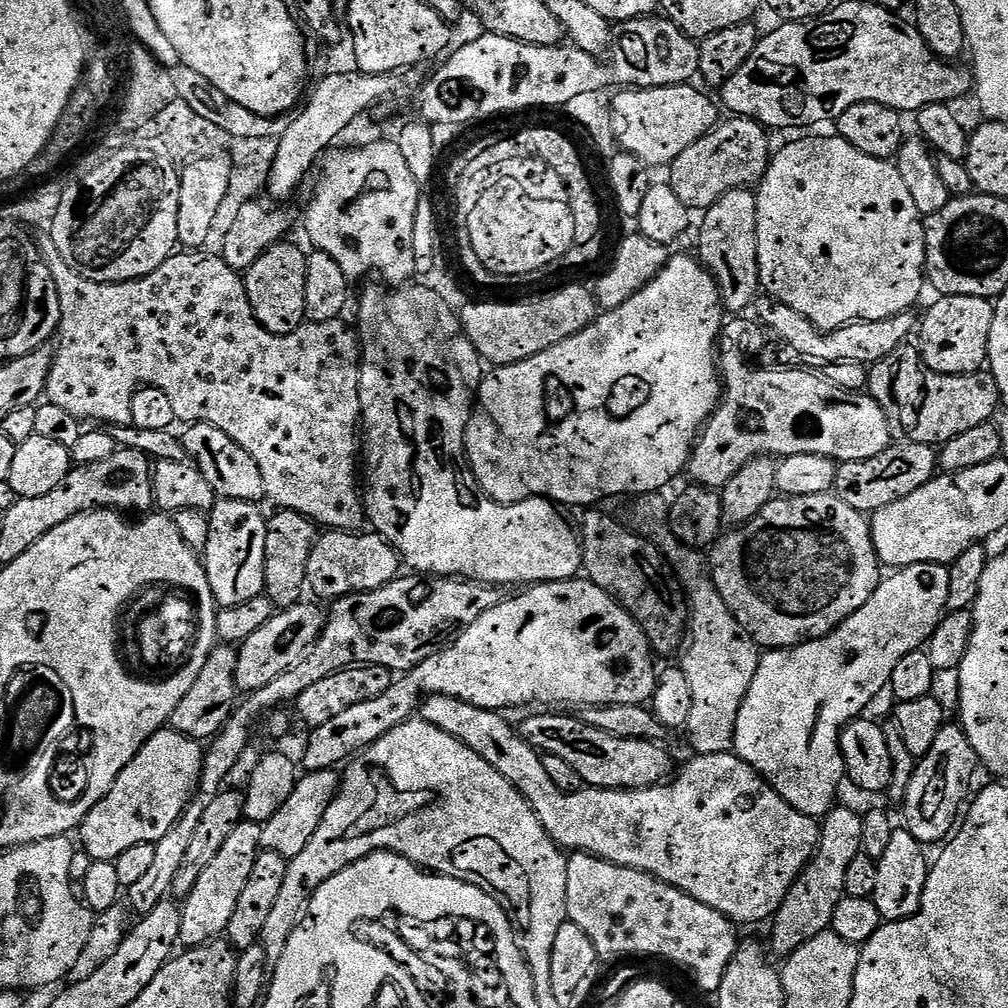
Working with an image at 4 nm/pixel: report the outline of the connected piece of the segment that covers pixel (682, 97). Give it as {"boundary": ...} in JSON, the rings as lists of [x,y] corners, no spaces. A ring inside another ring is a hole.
{"boundary":[[[695,83],[675,84],[661,88],[637,88],[620,90],[612,100],[610,115],[616,126],[622,124],[622,134],[617,135],[619,147],[638,157],[649,167],[670,166],[686,150],[721,123],[721,109],[717,101],[699,92]]]}

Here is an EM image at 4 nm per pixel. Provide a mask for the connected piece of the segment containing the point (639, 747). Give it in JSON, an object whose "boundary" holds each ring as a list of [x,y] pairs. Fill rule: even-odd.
{"boundary":[[[540,710],[537,716],[528,716],[518,731],[523,740],[544,756],[562,758],[584,779],[585,785],[590,788],[649,788],[655,784],[665,783],[669,779],[672,768],[672,756],[663,747],[663,743],[654,740],[639,740],[638,738],[618,738],[590,726],[582,718],[576,720],[572,716],[555,716],[555,711]]]}

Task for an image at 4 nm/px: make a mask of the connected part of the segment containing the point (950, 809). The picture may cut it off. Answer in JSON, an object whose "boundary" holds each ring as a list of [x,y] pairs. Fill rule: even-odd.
{"boundary":[[[956,722],[944,723],[942,730],[938,730],[938,739],[934,741],[934,746],[930,746],[926,755],[919,757],[902,801],[903,823],[920,844],[939,845],[953,835],[958,817],[969,799],[968,783],[971,782],[976,768],[978,769],[976,751],[974,746],[970,746],[970,738],[966,738],[964,729]]]}

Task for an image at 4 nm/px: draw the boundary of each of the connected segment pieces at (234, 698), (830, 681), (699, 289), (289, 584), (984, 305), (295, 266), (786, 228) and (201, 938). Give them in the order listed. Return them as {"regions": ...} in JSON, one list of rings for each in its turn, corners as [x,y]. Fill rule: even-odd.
{"regions":[[[[220,644],[213,648],[206,658],[206,666],[202,666],[202,674],[198,674],[194,686],[190,686],[186,698],[178,702],[178,710],[174,710],[170,724],[177,732],[186,734],[191,740],[208,742],[222,731],[224,723],[230,719],[238,703],[236,654],[237,649],[230,644]]],[[[915,564],[905,568],[897,568],[891,574],[885,575],[880,581],[880,585],[870,594],[866,606],[854,610],[850,618],[846,618],[830,634],[826,634],[820,640],[808,640],[805,644],[800,644],[796,648],[778,648],[768,650],[760,657],[760,665],[754,674],[754,682],[750,682],[750,690],[738,710],[738,722],[736,723],[736,742],[734,751],[737,756],[741,756],[746,763],[765,777],[770,787],[776,791],[781,798],[790,806],[794,806],[802,814],[813,818],[823,818],[832,811],[837,803],[836,791],[840,788],[840,783],[845,783],[846,773],[844,770],[844,759],[840,753],[840,733],[844,727],[857,719],[876,700],[876,695],[880,691],[887,689],[892,683],[894,666],[906,658],[906,654],[921,651],[927,641],[931,640],[934,630],[940,625],[948,612],[948,568],[943,564]]],[[[673,255],[668,263],[658,275],[653,278],[644,288],[638,290],[628,301],[623,302],[622,306],[617,309],[601,311],[593,320],[590,326],[586,326],[578,334],[574,334],[570,338],[566,338],[562,342],[558,342],[554,346],[550,346],[550,350],[542,350],[542,354],[534,354],[530,358],[526,358],[522,362],[514,362],[513,364],[501,364],[493,367],[492,372],[485,371],[480,381],[480,391],[476,393],[472,416],[468,419],[468,429],[464,435],[464,454],[468,457],[468,463],[472,469],[472,473],[476,476],[476,482],[480,485],[490,499],[499,504],[517,504],[523,500],[535,500],[537,498],[547,498],[557,506],[565,506],[564,504],[577,504],[580,510],[587,509],[589,506],[596,506],[599,500],[608,500],[611,496],[628,496],[627,498],[635,498],[637,496],[646,496],[649,494],[659,493],[660,488],[664,488],[679,472],[683,473],[688,467],[688,459],[692,456],[692,448],[696,444],[696,438],[700,435],[700,430],[704,423],[712,417],[713,412],[720,405],[722,399],[722,377],[718,367],[718,341],[721,339],[722,331],[720,327],[724,324],[724,316],[726,317],[726,309],[724,306],[721,290],[716,282],[716,277],[700,262],[699,259],[691,260],[688,256]]],[[[283,510],[268,520],[266,534],[266,562],[264,563],[264,592],[277,609],[292,608],[306,596],[310,550],[318,539],[318,525],[298,512]]],[[[940,296],[918,328],[924,365],[943,376],[968,376],[981,371],[988,359],[990,330],[996,313],[992,300],[973,296]]],[[[281,242],[267,248],[247,272],[243,273],[246,294],[250,298],[250,306],[258,318],[258,322],[266,330],[279,336],[290,334],[306,317],[306,266],[308,256],[300,248],[289,242]]],[[[808,134],[805,140],[792,140],[784,149],[777,151],[772,159],[768,162],[766,174],[760,179],[758,187],[755,189],[757,200],[757,260],[758,270],[760,271],[760,288],[767,295],[772,296],[776,300],[782,301],[786,306],[790,306],[790,310],[798,310],[798,314],[802,314],[802,318],[806,318],[819,331],[825,334],[831,334],[834,330],[838,330],[847,324],[857,324],[859,320],[866,322],[878,322],[885,320],[891,316],[897,316],[903,312],[915,309],[916,299],[923,294],[924,288],[926,292],[926,273],[924,270],[924,259],[926,258],[926,250],[924,249],[924,220],[920,215],[918,206],[914,206],[914,198],[910,198],[910,190],[906,190],[906,185],[902,183],[902,174],[898,174],[895,163],[879,160],[878,158],[870,158],[870,154],[862,154],[862,150],[858,150],[854,146],[850,146],[850,142],[846,142],[839,134],[831,134],[832,136],[812,136],[816,134]]],[[[245,819],[234,826],[229,840],[218,850],[210,866],[202,870],[194,890],[182,901],[180,910],[180,939],[184,946],[208,944],[211,940],[223,937],[228,931],[228,923],[238,906],[238,897],[242,894],[250,873],[254,871],[254,862],[262,851],[262,827],[253,820]]]]}

